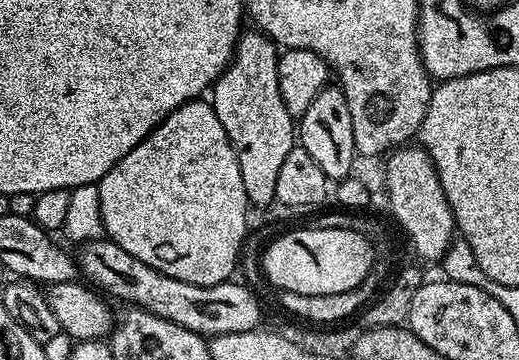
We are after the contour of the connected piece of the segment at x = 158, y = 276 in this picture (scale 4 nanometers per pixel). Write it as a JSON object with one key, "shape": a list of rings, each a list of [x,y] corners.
{"shape":[[[108,238],[84,241],[80,248],[81,253],[75,256],[77,267],[90,285],[104,290],[110,297],[129,300],[125,302],[145,312],[167,318],[167,322],[175,322],[175,326],[183,326],[183,330],[212,338],[251,332],[260,325],[257,323],[261,320],[261,304],[253,297],[252,290],[241,284],[226,282],[215,286],[195,286],[191,282],[179,282],[179,278],[171,278],[139,262],[139,258],[131,258],[123,246]]]}

